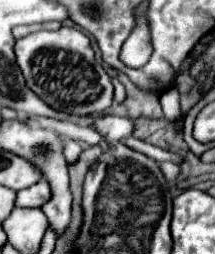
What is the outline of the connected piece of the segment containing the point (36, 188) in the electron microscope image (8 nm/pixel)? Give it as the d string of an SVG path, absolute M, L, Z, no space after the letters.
M38 182L32 188L18 191L16 194L17 207L41 207L50 198L50 186L46 182Z

